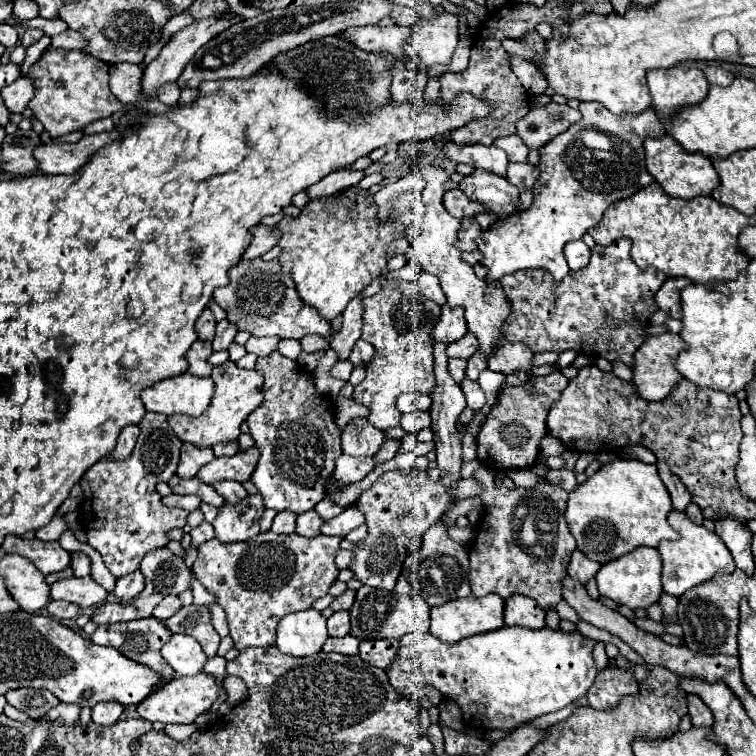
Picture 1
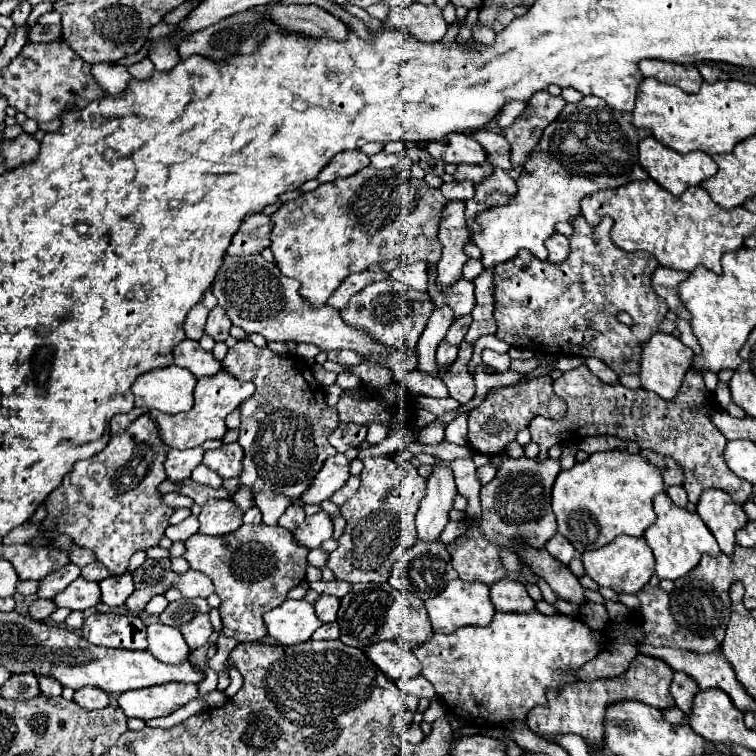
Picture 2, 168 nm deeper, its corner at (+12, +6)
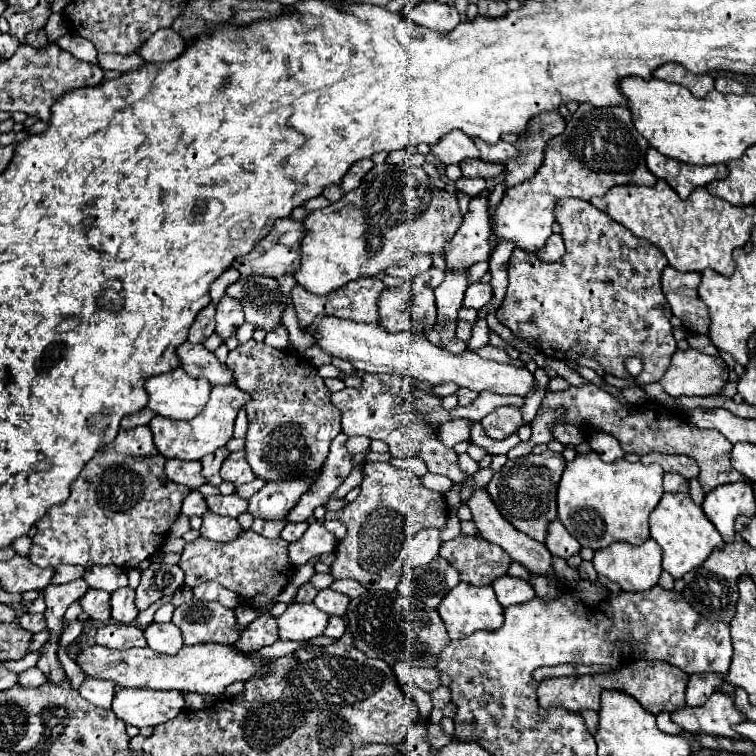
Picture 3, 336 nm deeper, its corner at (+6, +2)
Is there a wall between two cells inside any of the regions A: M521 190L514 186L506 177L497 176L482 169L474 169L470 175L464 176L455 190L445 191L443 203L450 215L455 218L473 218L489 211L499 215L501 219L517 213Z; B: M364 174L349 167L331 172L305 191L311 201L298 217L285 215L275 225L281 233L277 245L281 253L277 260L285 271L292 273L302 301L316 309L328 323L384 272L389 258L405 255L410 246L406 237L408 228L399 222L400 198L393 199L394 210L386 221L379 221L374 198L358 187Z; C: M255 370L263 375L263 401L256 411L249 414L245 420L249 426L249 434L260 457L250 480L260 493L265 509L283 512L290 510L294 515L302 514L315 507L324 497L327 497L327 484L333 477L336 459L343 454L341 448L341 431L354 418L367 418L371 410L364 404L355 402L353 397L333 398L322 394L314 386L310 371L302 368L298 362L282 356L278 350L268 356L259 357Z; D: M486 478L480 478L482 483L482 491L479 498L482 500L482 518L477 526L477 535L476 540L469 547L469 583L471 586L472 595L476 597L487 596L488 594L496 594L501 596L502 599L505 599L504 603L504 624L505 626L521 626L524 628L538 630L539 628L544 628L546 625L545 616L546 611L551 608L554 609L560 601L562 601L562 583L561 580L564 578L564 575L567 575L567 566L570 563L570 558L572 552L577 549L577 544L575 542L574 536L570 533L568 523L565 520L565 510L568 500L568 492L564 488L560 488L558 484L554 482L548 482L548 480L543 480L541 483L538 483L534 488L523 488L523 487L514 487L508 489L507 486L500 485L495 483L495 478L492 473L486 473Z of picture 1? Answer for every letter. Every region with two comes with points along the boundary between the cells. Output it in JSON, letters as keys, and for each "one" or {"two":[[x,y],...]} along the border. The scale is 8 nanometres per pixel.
{"A":{"two":[[458,189],[461,189],[471,199],[482,203],[487,210]]},"B":{"two":[[357,185],[345,187],[324,197],[311,199]]},"C":{"two":[[335,398],[334,418],[336,424],[342,429]]},"D":{"two":[[505,599],[515,593],[526,595],[531,597],[545,611]]}}

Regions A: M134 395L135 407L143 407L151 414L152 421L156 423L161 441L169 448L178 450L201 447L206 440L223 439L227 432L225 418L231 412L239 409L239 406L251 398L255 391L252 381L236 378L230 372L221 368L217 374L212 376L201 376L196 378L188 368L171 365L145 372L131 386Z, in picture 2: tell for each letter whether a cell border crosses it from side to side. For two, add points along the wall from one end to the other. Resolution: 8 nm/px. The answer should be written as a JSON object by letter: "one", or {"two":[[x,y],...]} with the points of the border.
{"A":{"two":[[197,379],[193,403],[189,409],[172,414],[157,409],[148,412]]}}

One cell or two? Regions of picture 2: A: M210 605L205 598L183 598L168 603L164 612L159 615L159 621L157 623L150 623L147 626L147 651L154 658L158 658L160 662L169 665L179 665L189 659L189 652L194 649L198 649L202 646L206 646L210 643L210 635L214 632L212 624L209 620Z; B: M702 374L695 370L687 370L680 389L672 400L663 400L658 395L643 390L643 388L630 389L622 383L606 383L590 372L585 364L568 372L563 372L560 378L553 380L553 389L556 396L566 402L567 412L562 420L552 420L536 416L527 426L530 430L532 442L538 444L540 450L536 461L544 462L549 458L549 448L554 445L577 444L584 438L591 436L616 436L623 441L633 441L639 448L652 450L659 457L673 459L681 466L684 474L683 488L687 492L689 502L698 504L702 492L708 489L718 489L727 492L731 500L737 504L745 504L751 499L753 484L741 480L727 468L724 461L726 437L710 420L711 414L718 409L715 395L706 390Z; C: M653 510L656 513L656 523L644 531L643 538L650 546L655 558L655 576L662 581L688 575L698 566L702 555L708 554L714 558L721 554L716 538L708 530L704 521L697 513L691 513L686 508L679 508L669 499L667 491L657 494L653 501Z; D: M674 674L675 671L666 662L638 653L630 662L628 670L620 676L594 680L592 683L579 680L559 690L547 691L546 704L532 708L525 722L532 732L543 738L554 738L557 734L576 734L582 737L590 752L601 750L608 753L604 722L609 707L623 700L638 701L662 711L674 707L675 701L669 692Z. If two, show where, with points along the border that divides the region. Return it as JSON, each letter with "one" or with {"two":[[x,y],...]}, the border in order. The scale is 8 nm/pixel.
{"A":{"two":[[159,621],[175,627],[191,649]]},"B":"one","C":"one","D":"one"}

